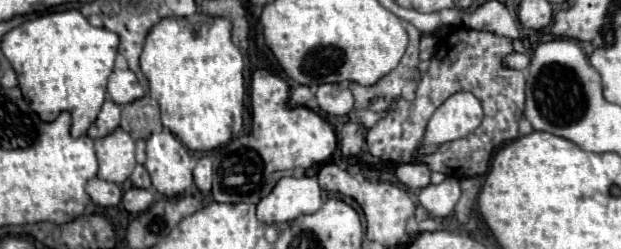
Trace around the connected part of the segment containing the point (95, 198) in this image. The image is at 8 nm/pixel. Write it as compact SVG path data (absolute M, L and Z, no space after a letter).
M94 177L86 183L86 193L90 195L94 205L102 205L102 207L114 207L122 199L122 191L116 183L102 181L98 177Z

